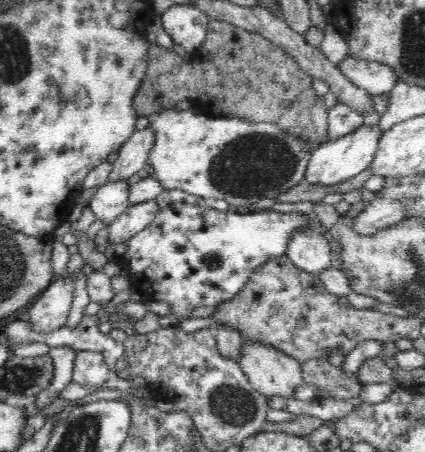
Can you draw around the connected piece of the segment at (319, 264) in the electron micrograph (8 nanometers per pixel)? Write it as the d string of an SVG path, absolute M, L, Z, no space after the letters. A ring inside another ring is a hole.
M312 228L295 229L291 233L285 254L296 267L314 275L328 269L333 256L327 239L319 230Z

